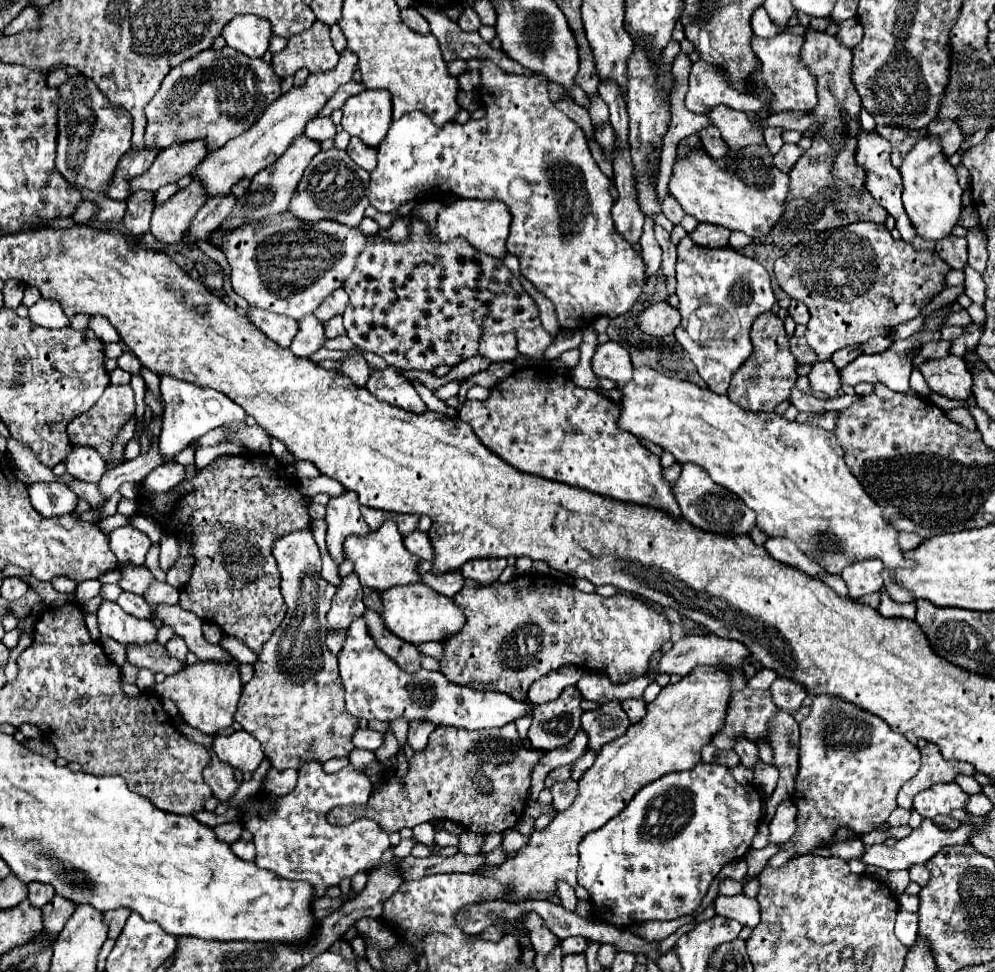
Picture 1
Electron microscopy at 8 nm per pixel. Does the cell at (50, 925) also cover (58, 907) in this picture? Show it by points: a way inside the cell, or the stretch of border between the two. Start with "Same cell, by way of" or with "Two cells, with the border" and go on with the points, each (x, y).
Same cell, by way of (53, 916)

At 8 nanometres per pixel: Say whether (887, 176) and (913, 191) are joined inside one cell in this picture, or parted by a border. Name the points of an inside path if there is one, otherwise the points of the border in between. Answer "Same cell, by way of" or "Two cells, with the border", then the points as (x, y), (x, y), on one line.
Two cells, with the border (899, 169), (903, 185), (902, 201), (907, 216), (911, 219), (911, 224), (914, 224), (915, 232), (918, 232), (918, 235), (923, 240), (934, 243)

